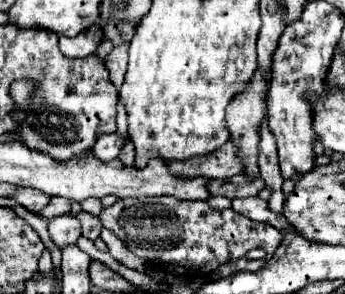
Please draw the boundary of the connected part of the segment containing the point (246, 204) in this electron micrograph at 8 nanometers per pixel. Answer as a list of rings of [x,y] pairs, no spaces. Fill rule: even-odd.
[[[245,197],[245,199],[233,199],[233,211],[241,213],[253,221],[265,221],[273,227],[289,227],[283,219],[283,215],[273,215],[273,211],[267,209],[267,201],[259,199],[259,197]]]

